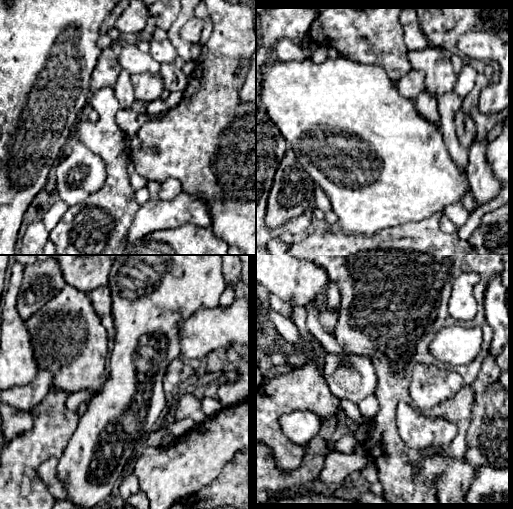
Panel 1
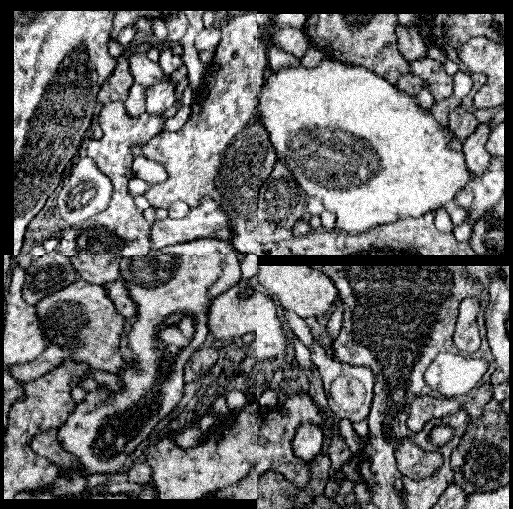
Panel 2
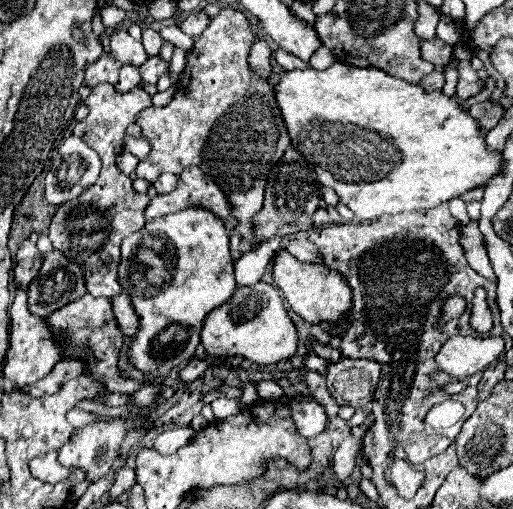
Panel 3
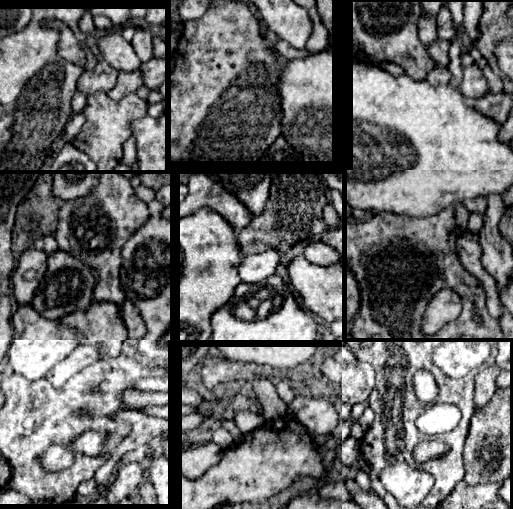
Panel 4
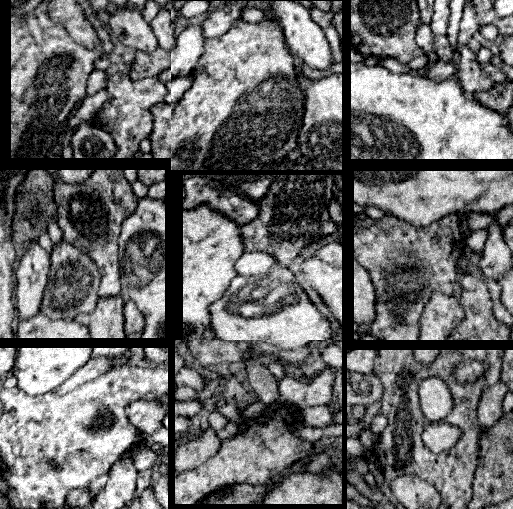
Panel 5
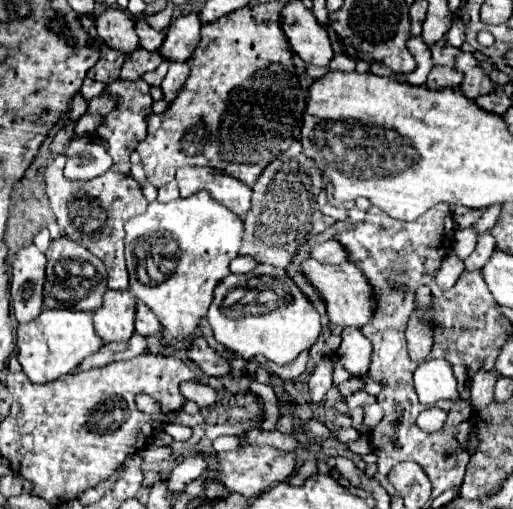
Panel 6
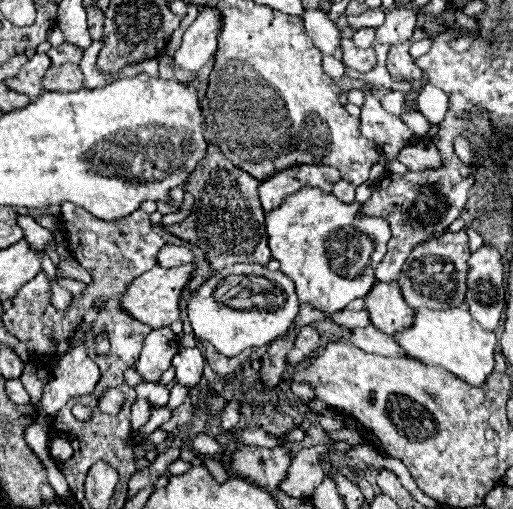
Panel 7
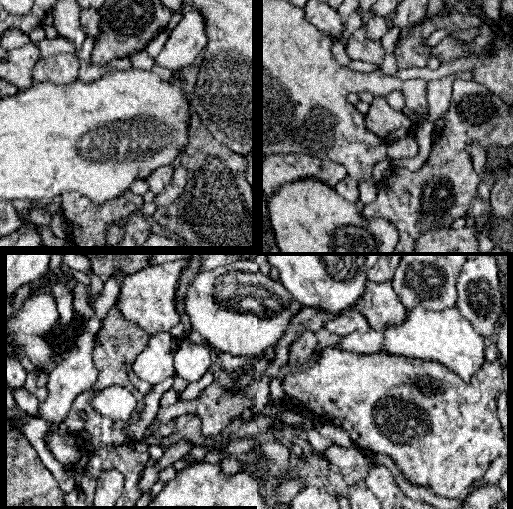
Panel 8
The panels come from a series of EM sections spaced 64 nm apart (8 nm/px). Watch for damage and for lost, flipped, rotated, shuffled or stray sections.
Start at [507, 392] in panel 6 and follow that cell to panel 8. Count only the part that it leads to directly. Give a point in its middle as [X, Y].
[26, 403]

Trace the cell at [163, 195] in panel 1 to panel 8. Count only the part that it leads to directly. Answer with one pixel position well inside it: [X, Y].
[348, 190]

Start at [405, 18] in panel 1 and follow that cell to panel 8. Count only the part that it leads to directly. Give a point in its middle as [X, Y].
[50, 46]

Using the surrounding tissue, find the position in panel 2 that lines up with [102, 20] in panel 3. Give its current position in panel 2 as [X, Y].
[118, 33]

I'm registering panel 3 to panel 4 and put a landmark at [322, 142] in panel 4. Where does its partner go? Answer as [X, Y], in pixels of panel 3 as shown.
[335, 155]

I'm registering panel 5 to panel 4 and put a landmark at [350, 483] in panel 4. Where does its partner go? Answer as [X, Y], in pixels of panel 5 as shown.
[360, 488]

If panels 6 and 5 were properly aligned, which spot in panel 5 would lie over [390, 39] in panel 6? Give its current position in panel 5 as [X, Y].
[400, 35]

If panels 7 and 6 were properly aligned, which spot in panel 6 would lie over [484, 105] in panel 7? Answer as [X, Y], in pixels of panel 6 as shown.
[28, 102]

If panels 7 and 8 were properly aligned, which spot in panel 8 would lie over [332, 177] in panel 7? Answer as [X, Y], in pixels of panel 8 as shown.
[337, 174]

